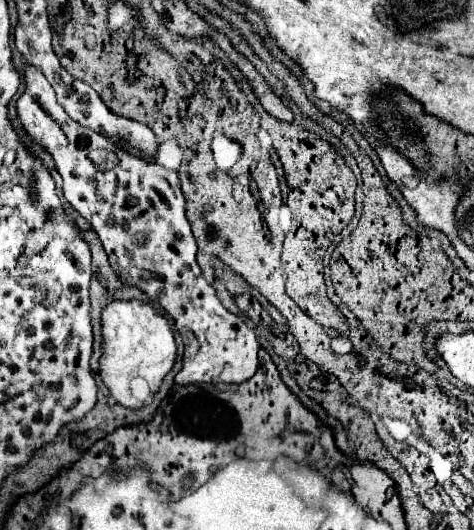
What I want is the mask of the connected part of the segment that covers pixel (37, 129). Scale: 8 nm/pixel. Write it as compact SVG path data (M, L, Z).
M25 65L23 71L25 93L19 105L21 127L25 129L29 141L41 145L55 161L55 167L65 183L65 199L73 205L73 209L89 221L91 229L97 233L103 249L109 257L113 271L127 285L141 289L149 301L155 301L167 315L173 317L175 327L185 343L185 359L189 365L183 365L175 375L175 383L191 385L191 383L243 383L257 371L257 351L259 341L255 331L245 325L245 321L233 313L229 313L221 301L215 297L215 289L205 281L201 269L195 261L197 243L191 233L189 221L185 217L185 199L179 187L177 171L169 171L157 163L147 163L125 149L117 149L105 137L99 137L91 129L75 123L63 107L59 107L55 99L53 87L47 83L45 75L31 65Z

